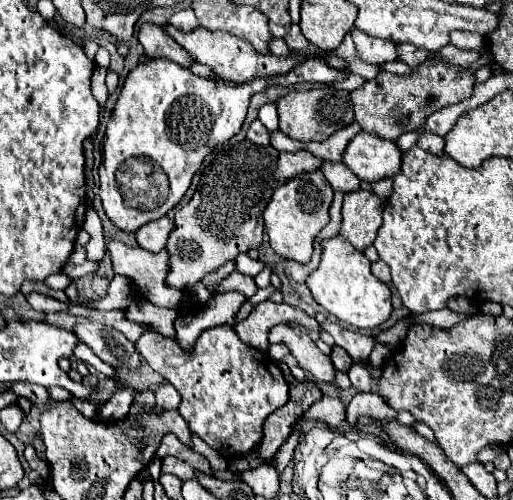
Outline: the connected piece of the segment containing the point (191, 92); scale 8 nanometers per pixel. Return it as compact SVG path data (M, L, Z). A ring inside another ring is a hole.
M309 57L287 75L253 79L241 85L229 85L225 81L211 81L197 77L189 69L185 71L185 67L179 67L167 59L149 59L145 63L139 63L125 79L123 91L117 99L117 105L113 109L103 139L103 163L99 167L99 177L101 177L99 195L103 201L105 215L115 227L119 227L125 233L137 231L135 237L143 249L149 249L151 253L161 251L173 229L173 221L163 215L167 215L183 199L205 155L211 153L213 147L229 141L233 135L241 131L241 125L247 115L249 99L255 93L271 85L331 83L345 79L345 75L347 75L345 71L329 69L329 65L325 65L321 59ZM129 157L149 157L155 163L159 163L161 169L167 173L171 193L161 207L152 211L141 211L125 203L118 190L115 173L117 167Z

